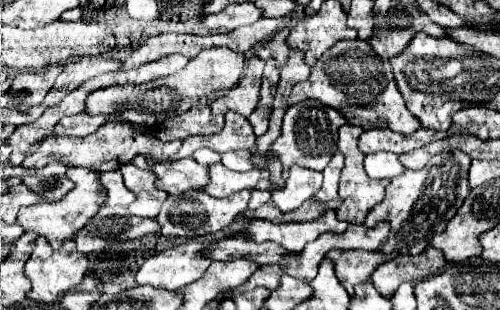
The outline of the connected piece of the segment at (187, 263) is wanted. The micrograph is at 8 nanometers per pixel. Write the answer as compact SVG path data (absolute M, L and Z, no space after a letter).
M192 241L168 251L160 251L154 257L146 259L146 263L136 273L136 281L138 285L152 285L176 291L200 279L210 263L212 261L202 255L202 243Z

